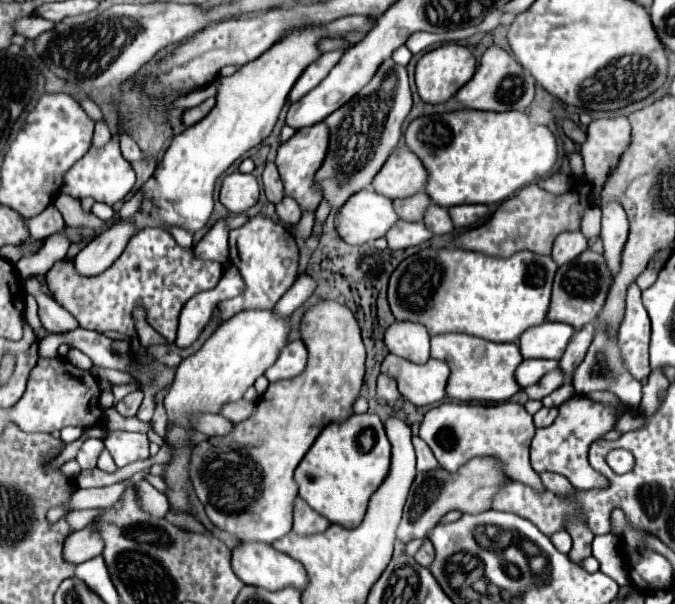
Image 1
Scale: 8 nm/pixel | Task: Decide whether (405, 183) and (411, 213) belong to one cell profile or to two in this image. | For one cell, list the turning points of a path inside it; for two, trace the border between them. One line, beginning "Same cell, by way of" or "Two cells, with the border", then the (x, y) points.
Two cells, with the border (393, 201), (395, 199), (409, 198), (410, 196), (414, 196), (414, 194), (417, 194), (418, 192), (425, 191)

